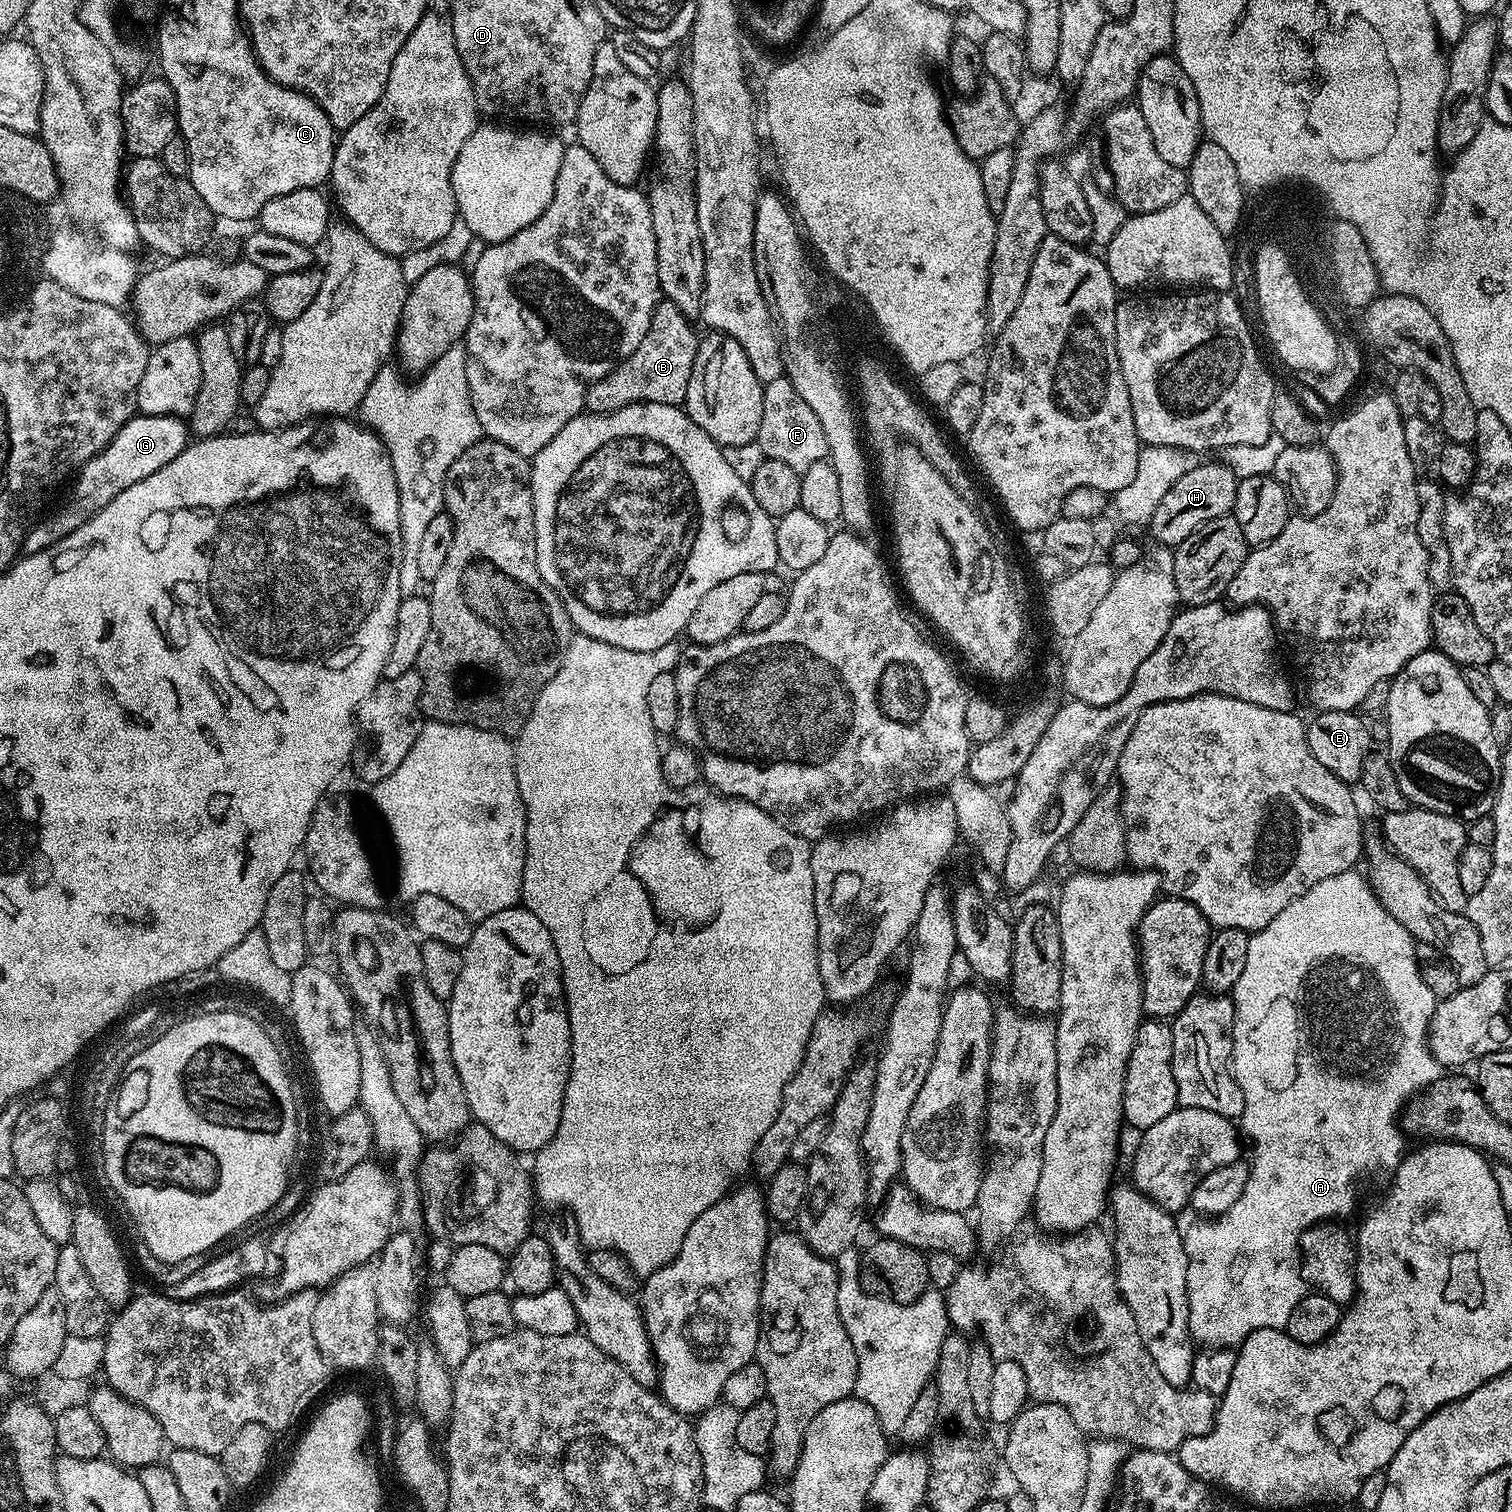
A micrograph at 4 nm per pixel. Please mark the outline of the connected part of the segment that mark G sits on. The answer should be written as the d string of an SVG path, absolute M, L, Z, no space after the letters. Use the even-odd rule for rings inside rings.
M133 415L122 426L122 430L114 434L112 441L75 473L68 501L57 512L50 513L48 517L45 515L33 523L24 537L23 551L41 552L54 546L54 542L66 538L66 534L78 530L78 526L94 518L94 514L98 514L111 500L118 498L122 490L130 490L134 482L150 478L150 474L162 470L166 462L174 462L174 458L178 458L178 454L182 454L189 443L190 429L181 417Z

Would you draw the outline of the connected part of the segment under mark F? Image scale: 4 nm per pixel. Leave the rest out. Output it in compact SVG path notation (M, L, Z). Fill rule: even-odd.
M785 375L764 385L762 426L758 426L755 443L760 445L767 459L786 462L790 470L801 474L810 470L814 462L827 457L828 443L826 434L822 434L822 422L818 422L814 410L806 406L806 398L801 398L798 390L794 390L794 386Z

